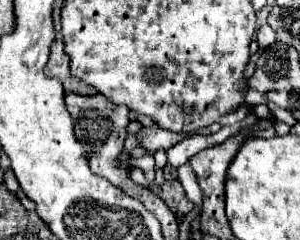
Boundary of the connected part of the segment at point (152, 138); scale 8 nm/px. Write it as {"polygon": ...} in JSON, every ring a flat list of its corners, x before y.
{"polygon":[[150,126,150,128,142,128,138,132,140,144,144,148,148,148,148,152,154,152,158,148,170,148,176,142,180,142,182,138,186,138,190,134,174,134,172,130,162,130,160,126]]}

